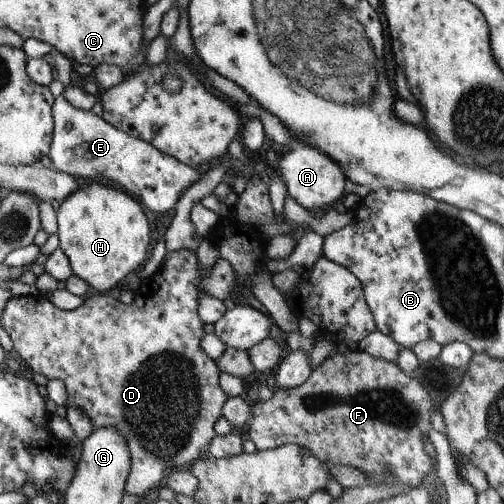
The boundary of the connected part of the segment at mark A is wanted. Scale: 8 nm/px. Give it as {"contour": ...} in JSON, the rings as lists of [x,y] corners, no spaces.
{"contour":[[[302,143],[298,148],[292,148],[278,159],[274,167],[286,184],[287,194],[306,210],[324,209],[324,206],[332,206],[334,202],[340,202],[340,198],[344,198],[346,172],[342,172],[342,166],[326,156],[326,152],[320,152],[310,144]]]}

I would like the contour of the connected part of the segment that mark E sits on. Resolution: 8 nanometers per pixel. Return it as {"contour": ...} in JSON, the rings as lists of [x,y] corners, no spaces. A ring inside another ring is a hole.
{"contour":[[[61,93],[54,104],[54,142],[50,144],[50,154],[48,157],[53,162],[53,167],[57,171],[66,172],[75,177],[81,183],[101,181],[111,183],[116,187],[128,192],[137,201],[141,201],[142,206],[147,206],[154,212],[168,212],[174,209],[179,198],[192,186],[196,184],[202,175],[190,165],[176,160],[173,156],[160,152],[154,145],[139,138],[130,136],[121,129],[114,128],[105,118],[98,116],[92,110],[82,110],[74,108],[66,96]]]}

